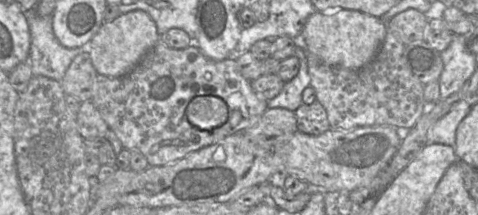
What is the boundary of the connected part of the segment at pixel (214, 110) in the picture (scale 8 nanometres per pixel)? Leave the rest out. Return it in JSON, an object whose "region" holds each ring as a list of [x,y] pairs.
{"region":[[[196,96],[186,108],[188,121],[200,130],[213,130],[228,118],[226,103],[217,96]]]}

